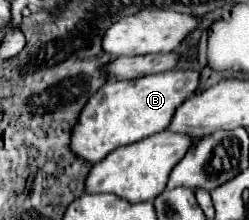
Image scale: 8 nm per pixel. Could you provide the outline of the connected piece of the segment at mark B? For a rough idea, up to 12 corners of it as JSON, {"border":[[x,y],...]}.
{"border":[[200,72],[100,88],[72,132],[92,164],[172,122]]}

